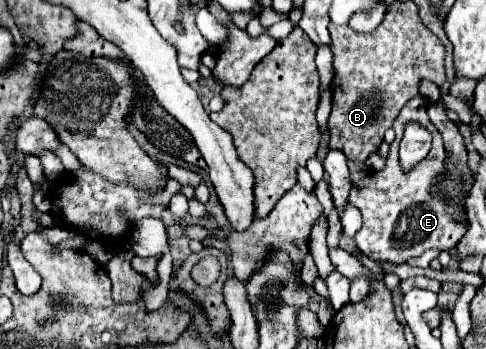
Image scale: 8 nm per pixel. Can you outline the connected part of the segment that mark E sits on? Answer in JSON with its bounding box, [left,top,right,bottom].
[350,97,468,263]

